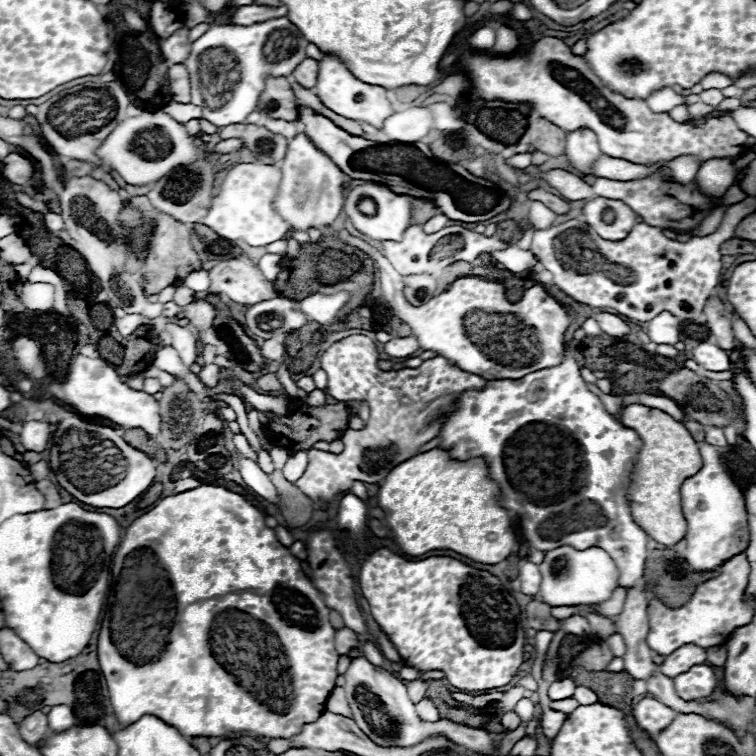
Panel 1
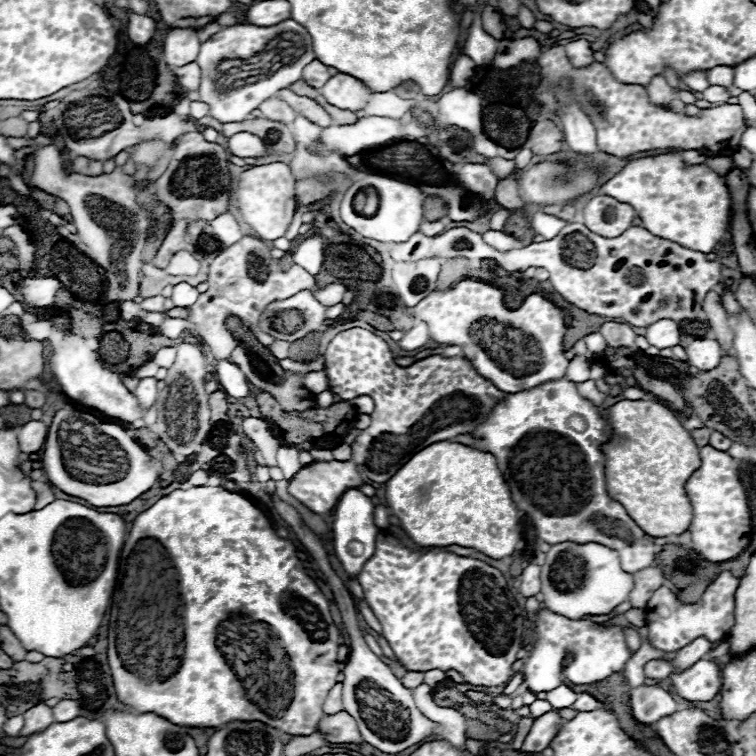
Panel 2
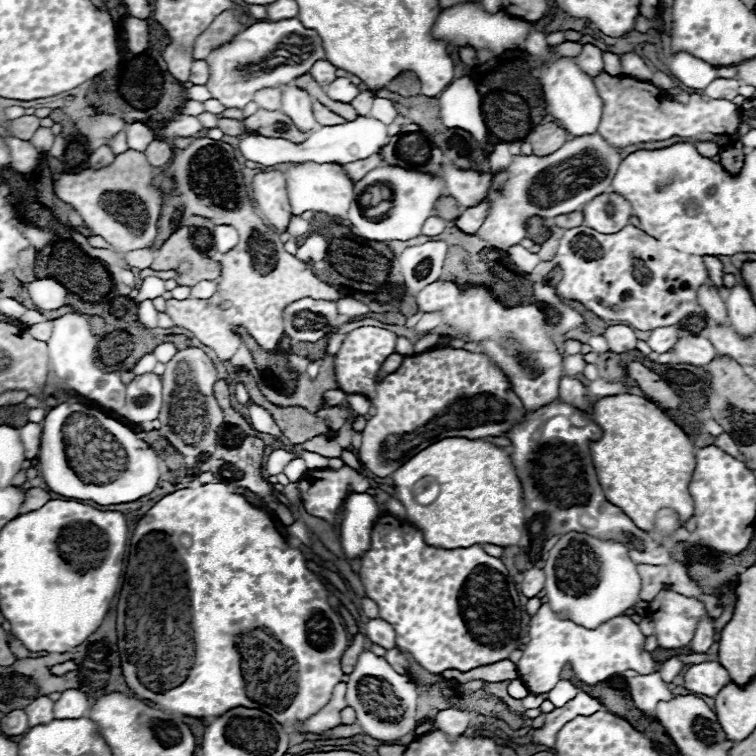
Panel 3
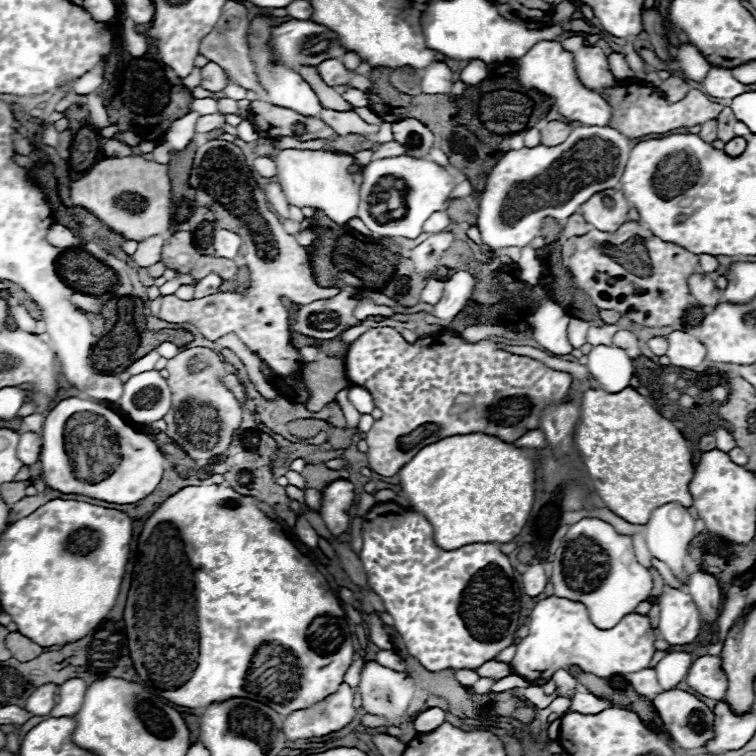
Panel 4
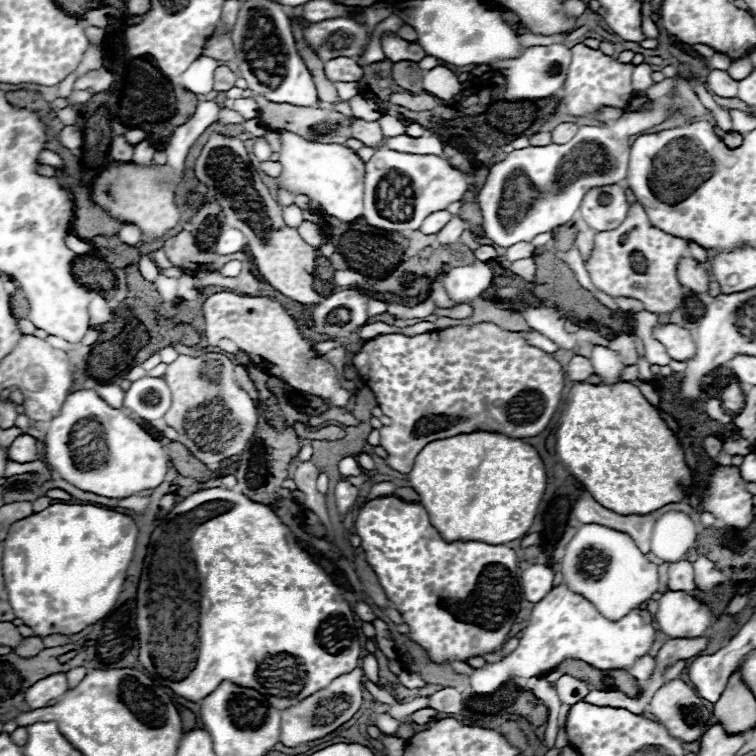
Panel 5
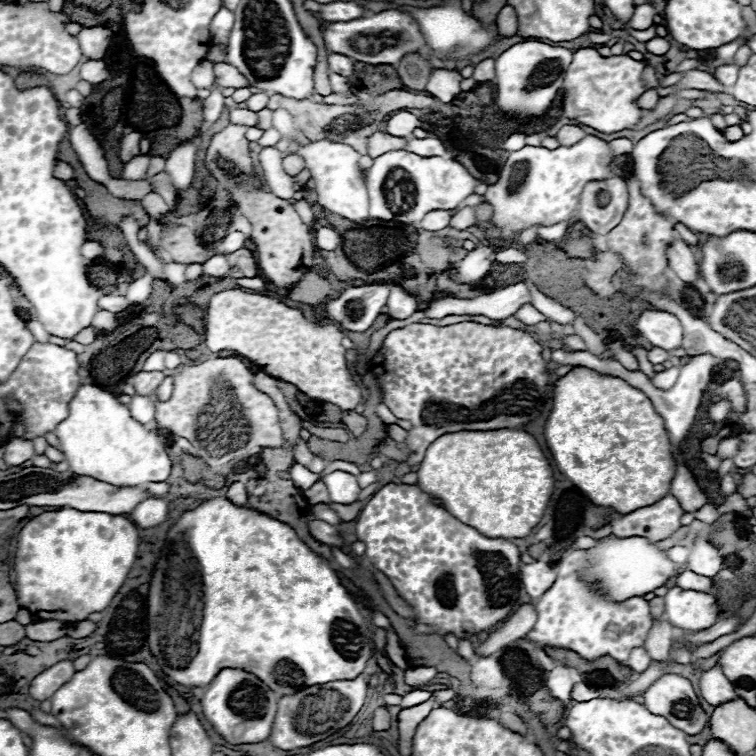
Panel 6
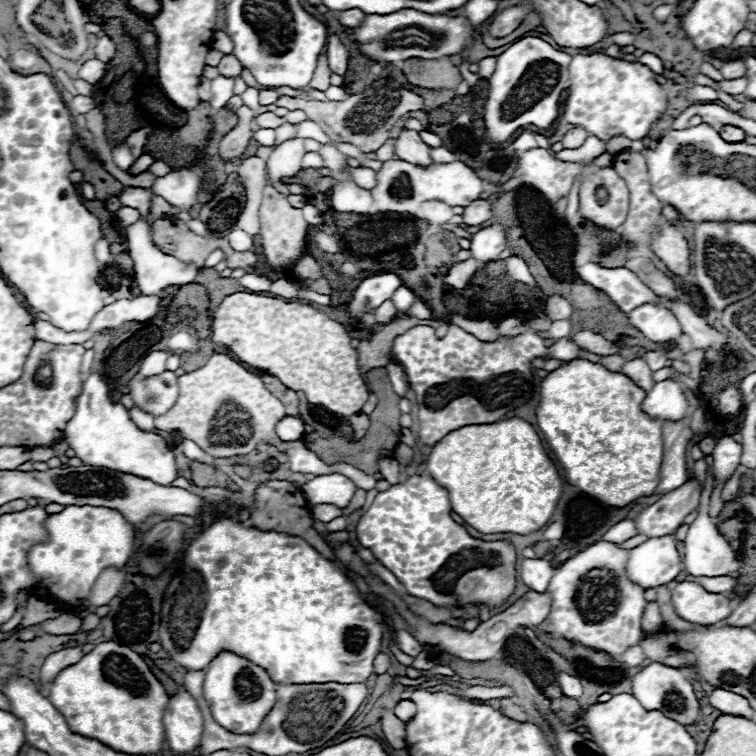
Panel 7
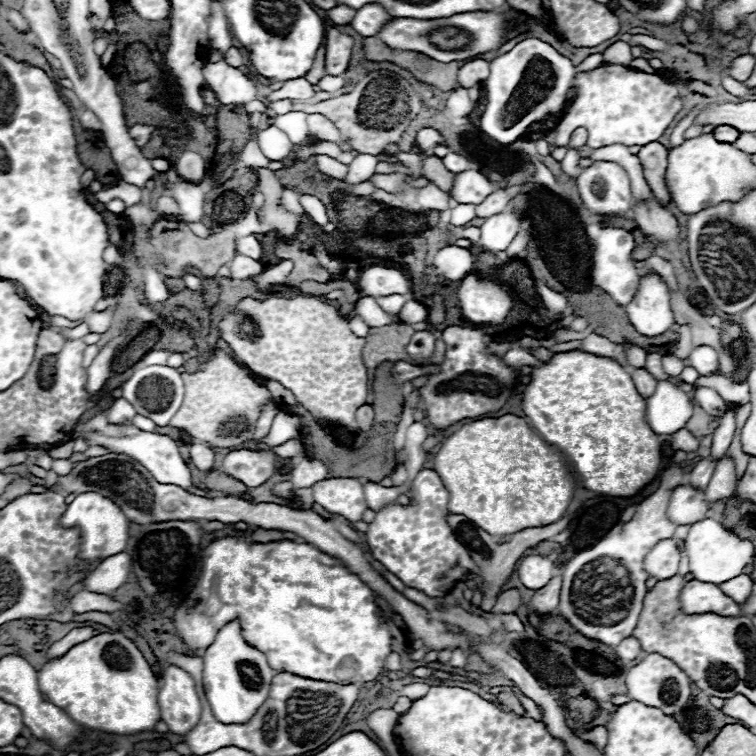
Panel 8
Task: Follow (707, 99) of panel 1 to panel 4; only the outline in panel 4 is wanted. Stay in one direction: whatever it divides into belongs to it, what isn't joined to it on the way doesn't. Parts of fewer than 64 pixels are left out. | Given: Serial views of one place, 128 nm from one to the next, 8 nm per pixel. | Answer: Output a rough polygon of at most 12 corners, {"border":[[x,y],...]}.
{"border":[[712,66],[702,82],[708,96],[732,100],[744,84],[730,70]]}

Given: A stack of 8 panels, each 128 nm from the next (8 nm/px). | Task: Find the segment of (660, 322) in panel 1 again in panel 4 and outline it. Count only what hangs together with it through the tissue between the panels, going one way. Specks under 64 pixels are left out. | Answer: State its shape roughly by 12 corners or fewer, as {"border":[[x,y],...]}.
{"border":[[654,336],[646,344],[656,356],[668,350],[666,336]]}

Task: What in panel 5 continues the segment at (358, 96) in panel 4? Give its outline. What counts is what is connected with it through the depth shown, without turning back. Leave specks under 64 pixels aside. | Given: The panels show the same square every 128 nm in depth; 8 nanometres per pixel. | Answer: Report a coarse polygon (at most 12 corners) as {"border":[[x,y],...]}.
{"border":[[336,82],[342,100],[358,96],[358,83]]}

